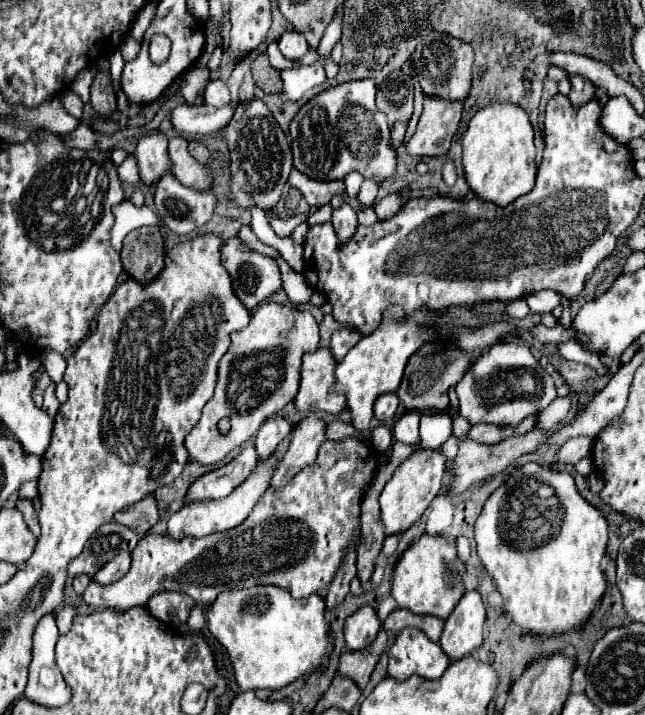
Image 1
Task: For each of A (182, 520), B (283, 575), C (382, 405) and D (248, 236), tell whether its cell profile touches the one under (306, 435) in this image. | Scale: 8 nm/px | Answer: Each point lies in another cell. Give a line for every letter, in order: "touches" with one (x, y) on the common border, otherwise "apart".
A: touches (270, 477)
B: touches (299, 468)
C: apart
D: apart

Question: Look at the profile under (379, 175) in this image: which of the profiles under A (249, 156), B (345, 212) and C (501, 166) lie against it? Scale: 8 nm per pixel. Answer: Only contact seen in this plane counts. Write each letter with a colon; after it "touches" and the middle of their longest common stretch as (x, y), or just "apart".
A: touches (291, 155)
B: apart
C: apart

